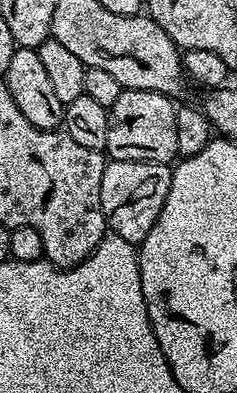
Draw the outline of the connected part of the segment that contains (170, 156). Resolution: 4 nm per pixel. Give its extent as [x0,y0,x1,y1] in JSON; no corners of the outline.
[105,90,178,164]

